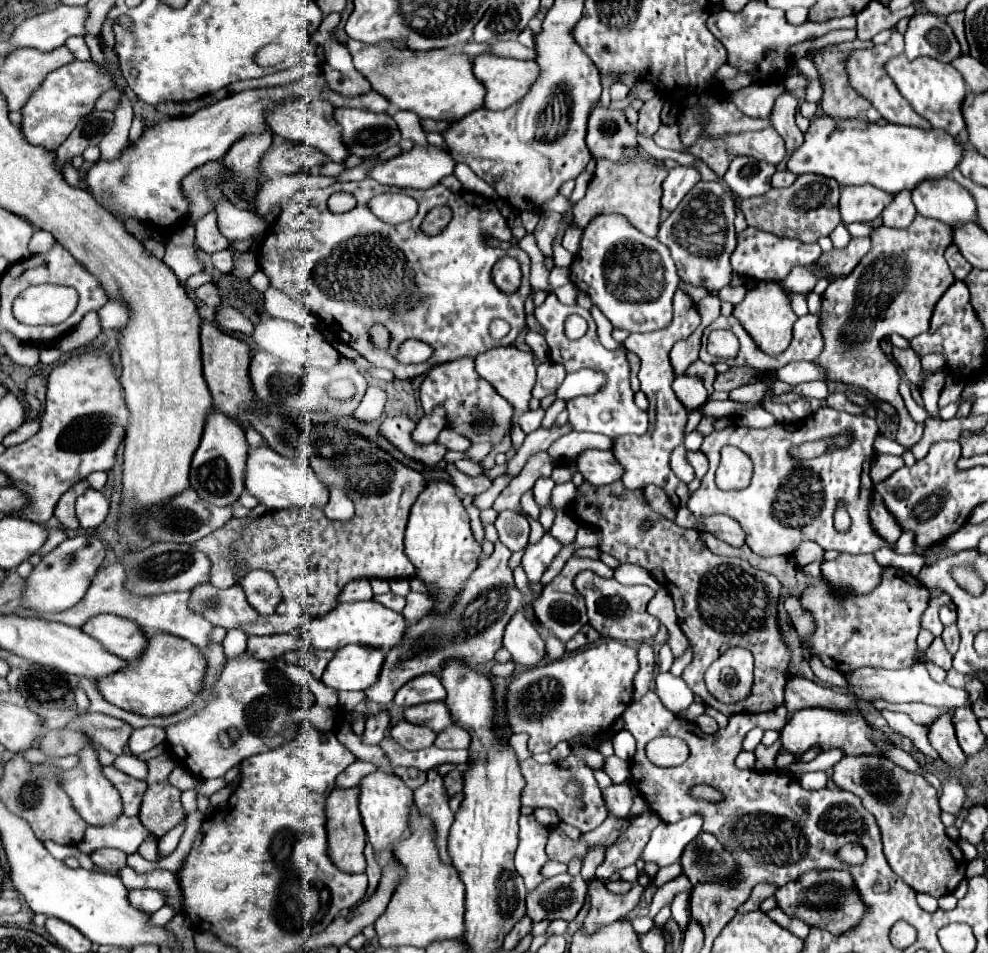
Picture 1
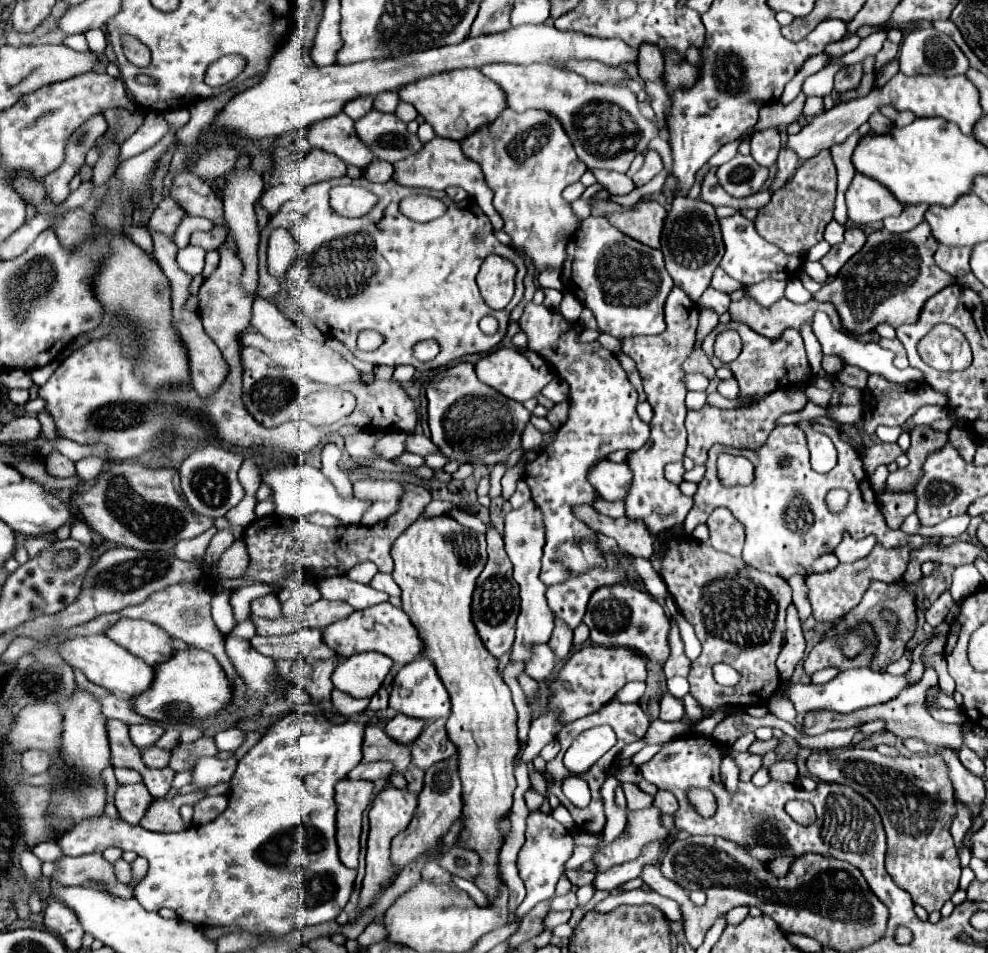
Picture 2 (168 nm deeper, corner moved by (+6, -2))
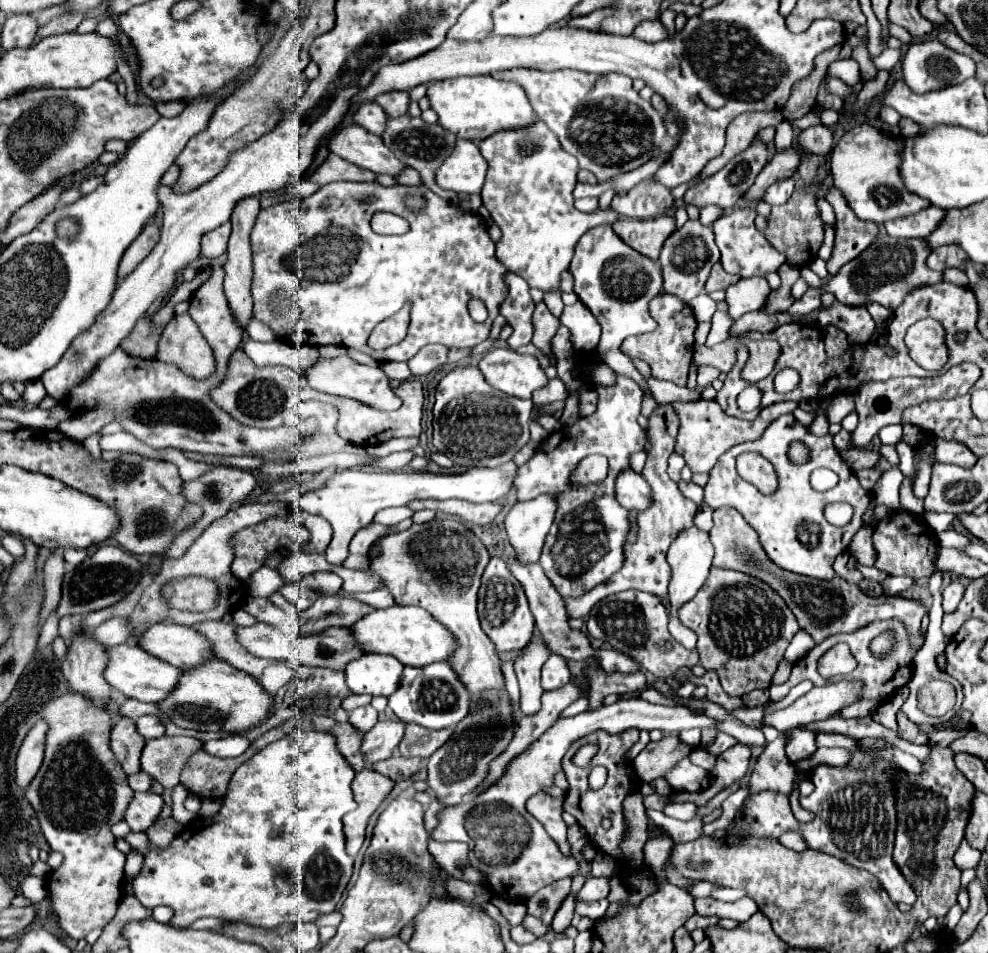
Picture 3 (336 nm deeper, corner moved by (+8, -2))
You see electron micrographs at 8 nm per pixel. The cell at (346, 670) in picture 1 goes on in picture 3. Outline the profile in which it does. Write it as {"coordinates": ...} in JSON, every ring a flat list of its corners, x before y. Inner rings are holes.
{"coordinates":[[366,653,360,659,348,663,344,675,346,675,346,685,352,693,388,697,400,685,402,669,404,665,394,657]]}

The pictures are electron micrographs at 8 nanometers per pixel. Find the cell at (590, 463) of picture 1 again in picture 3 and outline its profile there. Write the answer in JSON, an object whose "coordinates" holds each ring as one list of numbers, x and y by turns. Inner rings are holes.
{"coordinates":[[632,469,622,471,616,477,616,487,614,487,614,495,618,499,618,503,628,509,628,511,642,511,648,507,650,503,650,491,648,491,648,483,644,481,644,477]]}

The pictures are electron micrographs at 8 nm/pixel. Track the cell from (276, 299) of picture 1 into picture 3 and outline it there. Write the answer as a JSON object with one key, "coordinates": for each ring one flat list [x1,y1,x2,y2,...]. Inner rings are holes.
{"coordinates":[[252,317,250,323,246,325,246,333,248,333,248,337,254,339,254,341,272,341,272,339,276,339,274,331,272,331,268,325,256,321,256,317]]}

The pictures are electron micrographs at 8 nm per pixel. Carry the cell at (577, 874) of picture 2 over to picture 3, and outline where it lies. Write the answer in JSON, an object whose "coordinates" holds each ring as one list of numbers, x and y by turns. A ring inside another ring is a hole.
{"coordinates":[[558,879,556,883,542,887,536,895,532,895,532,899,526,901,528,915,534,915,544,925,550,925,556,909,560,907,560,901,570,893,570,883,572,879]]}

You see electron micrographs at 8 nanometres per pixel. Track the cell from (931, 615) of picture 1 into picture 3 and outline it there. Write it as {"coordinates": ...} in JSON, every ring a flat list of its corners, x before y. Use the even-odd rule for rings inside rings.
{"coordinates":[[952,581,944,591,942,591,942,607,944,607,944,613,952,613,956,607,958,607,958,603,960,603,960,599,962,599,962,595,964,595,964,589,966,589,966,585,962,585,960,581]]}

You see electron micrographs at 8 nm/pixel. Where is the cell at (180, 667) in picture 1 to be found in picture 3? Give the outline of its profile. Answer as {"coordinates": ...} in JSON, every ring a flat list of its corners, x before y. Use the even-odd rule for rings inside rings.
{"coordinates":[[208,659,200,663,200,667,182,671,180,683,176,683,172,693,158,703,160,711,178,727,226,733,240,733,258,725,262,719,266,719,270,705,270,695,254,677,236,671,220,659]]}

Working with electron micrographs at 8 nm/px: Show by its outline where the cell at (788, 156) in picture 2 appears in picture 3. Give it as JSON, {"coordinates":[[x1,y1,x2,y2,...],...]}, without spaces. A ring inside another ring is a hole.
{"coordinates":[[780,179,780,183,772,183,772,187,768,187,768,191,764,193,764,201,770,205,782,205,788,201,788,197,794,191,794,179]]}

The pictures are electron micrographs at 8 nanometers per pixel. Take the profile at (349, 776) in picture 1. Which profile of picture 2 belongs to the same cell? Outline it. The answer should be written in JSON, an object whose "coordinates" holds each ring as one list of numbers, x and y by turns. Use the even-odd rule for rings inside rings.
{"coordinates":[[378,761,378,763,360,763,354,767,354,771,348,775,350,779,370,779,370,781,384,781,394,771,394,765,390,761]]}

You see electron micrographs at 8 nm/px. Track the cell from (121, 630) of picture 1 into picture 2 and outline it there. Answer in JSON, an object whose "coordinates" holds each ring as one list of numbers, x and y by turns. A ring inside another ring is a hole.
{"coordinates":[[122,619,106,633,106,637,154,667,168,661,176,651,172,645,174,639,162,627,148,621]]}

